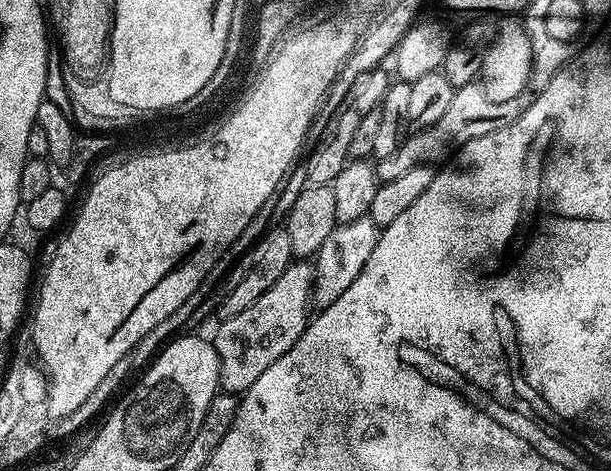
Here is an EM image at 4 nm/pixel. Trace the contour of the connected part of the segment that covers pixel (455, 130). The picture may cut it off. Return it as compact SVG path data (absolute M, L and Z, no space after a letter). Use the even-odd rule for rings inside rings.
M480 81L456 87L447 112L443 112L443 116L439 116L439 120L435 124L422 130L414 129L410 138L409 135L402 137L401 146L395 148L395 152L391 152L391 156L382 158L376 163L378 183L396 180L402 172L408 172L409 169L416 166L444 163L450 155L466 146L471 140L475 140L479 136L487 136L487 132L495 132L513 121L515 117L513 108L515 108L513 102L496 103L489 100Z

